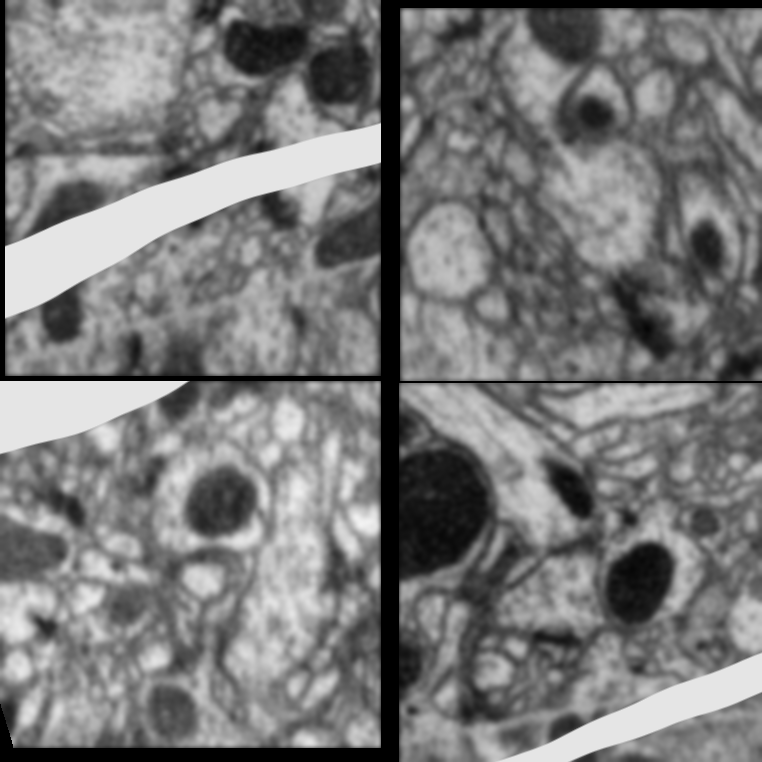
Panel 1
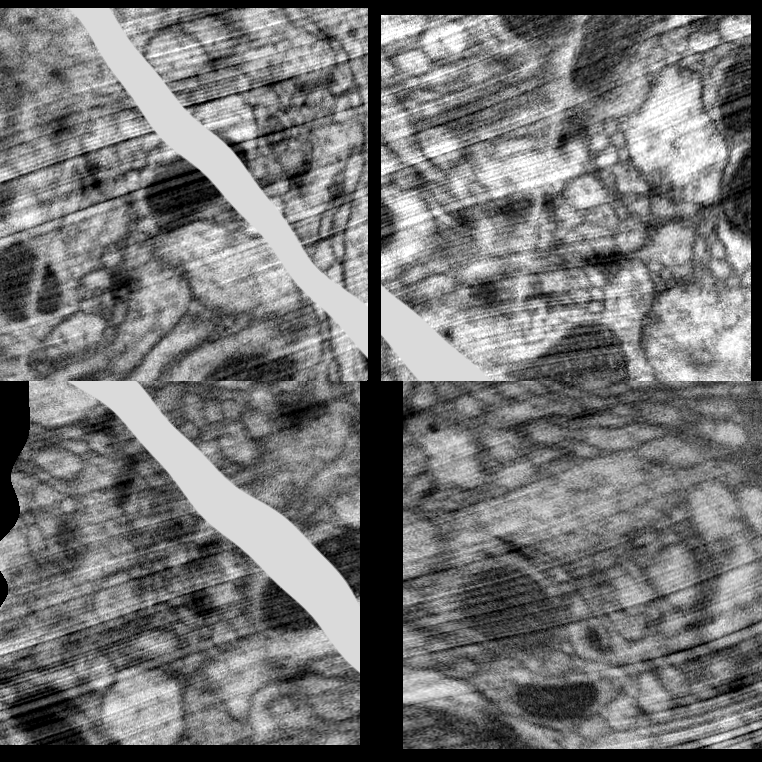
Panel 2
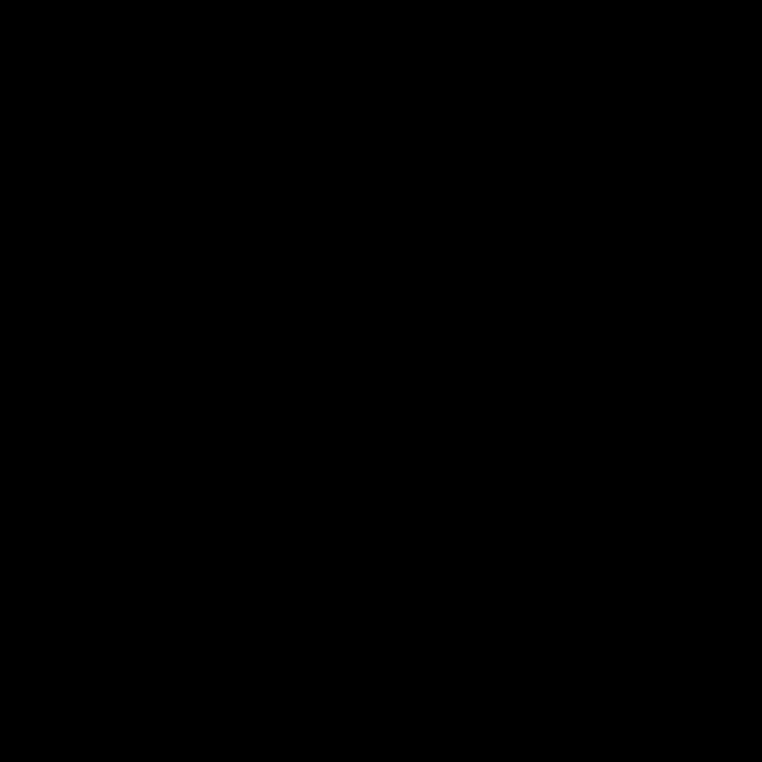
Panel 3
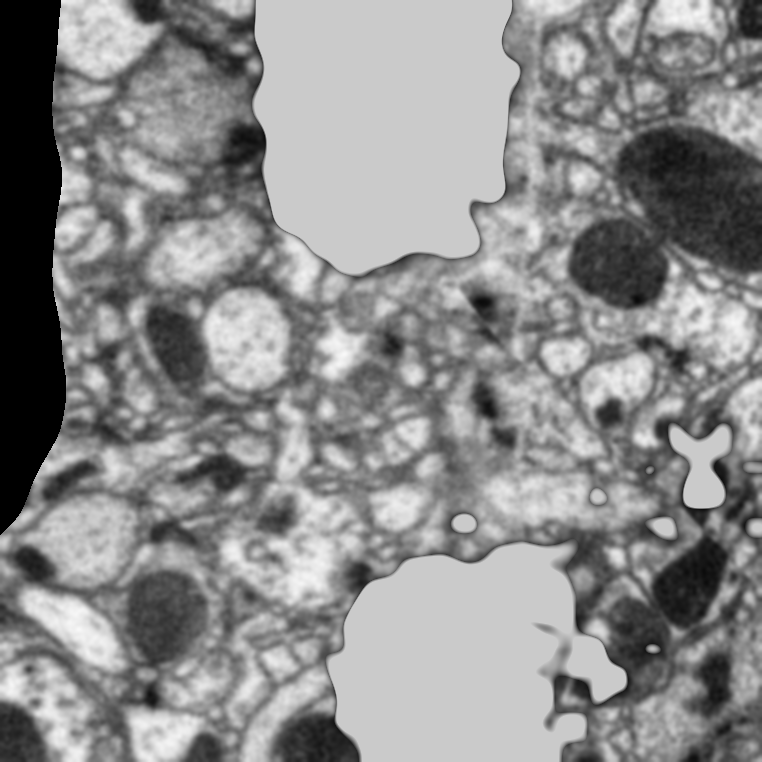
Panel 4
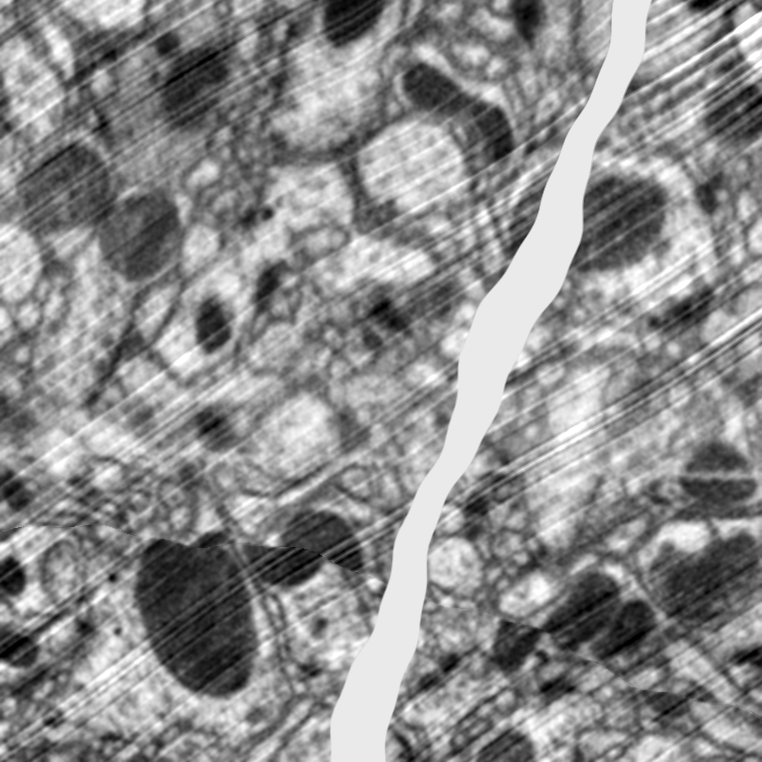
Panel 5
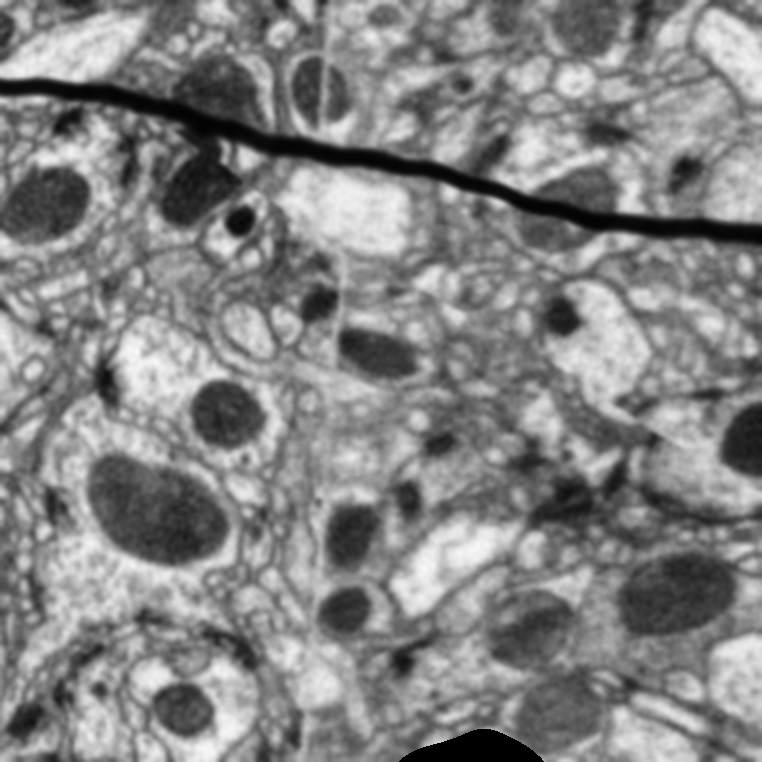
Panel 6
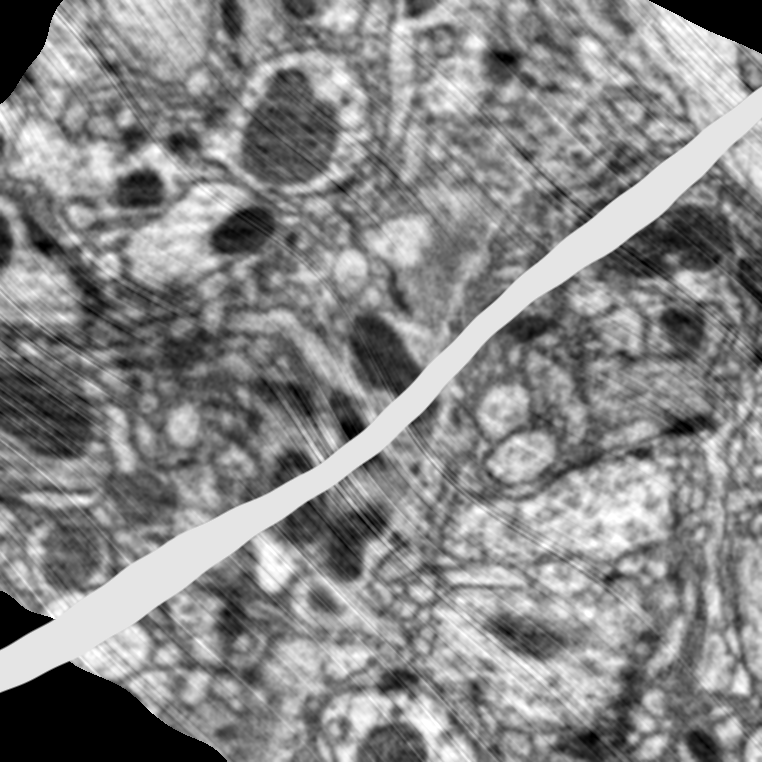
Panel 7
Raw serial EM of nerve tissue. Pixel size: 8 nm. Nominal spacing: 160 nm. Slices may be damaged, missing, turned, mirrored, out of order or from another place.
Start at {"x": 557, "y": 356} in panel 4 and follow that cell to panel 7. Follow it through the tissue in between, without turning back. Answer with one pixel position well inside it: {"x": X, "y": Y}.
{"x": 501, "y": 411}

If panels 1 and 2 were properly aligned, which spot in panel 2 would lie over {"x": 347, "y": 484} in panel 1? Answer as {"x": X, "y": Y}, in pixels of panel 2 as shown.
{"x": 755, "y": 434}

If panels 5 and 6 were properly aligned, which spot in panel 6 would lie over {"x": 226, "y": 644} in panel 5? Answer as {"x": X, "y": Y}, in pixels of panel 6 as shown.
{"x": 124, "y": 472}

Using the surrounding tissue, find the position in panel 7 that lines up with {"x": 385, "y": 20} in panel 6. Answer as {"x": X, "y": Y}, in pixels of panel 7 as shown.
{"x": 545, "y": 36}

